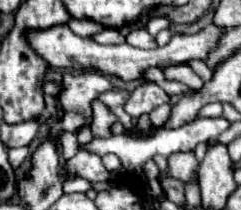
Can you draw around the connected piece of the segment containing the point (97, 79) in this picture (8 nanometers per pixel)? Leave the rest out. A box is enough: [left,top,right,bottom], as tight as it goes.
[49,70,111,136]

